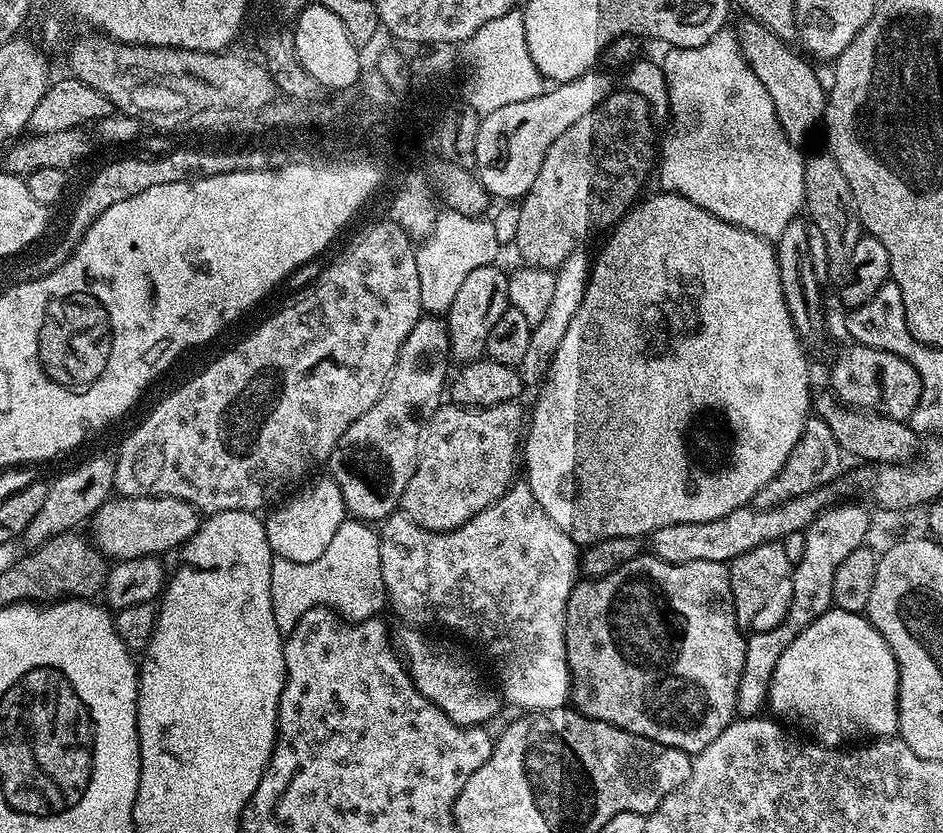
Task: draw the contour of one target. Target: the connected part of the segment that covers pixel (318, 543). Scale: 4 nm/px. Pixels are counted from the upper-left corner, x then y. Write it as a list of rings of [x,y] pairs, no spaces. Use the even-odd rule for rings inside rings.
[[[330,478],[323,479],[314,481],[309,488],[302,489],[285,504],[277,503],[267,513],[269,516],[263,517],[273,557],[290,562],[314,562],[314,558],[318,558],[326,551],[326,546],[330,546],[338,526],[342,526],[346,519],[346,509],[342,502],[342,490],[338,490]]]

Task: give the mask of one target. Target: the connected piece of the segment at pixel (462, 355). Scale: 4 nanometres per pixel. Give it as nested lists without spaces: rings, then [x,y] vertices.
[[[496,264],[478,266],[478,270],[470,270],[470,274],[466,274],[446,313],[448,350],[453,361],[460,360],[461,365],[466,365],[485,355],[494,322],[498,322],[498,318],[502,318],[502,314],[510,306],[508,278],[509,273],[503,272]]]

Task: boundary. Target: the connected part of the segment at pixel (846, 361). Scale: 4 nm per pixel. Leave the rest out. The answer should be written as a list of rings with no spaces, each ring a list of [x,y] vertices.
[[[853,343],[851,347],[837,358],[836,365],[832,368],[831,395],[841,404],[856,410],[875,410],[881,416],[911,421],[912,411],[918,406],[922,394],[918,370],[914,370],[914,366],[905,356],[867,348],[865,344]]]

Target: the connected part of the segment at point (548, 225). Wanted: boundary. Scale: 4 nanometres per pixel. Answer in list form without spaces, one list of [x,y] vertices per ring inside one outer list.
[[[614,90],[590,114],[585,114],[565,130],[554,146],[546,150],[542,170],[534,178],[534,186],[519,201],[520,213],[516,216],[516,252],[530,268],[560,268],[570,254],[583,249],[584,239],[599,228],[611,229],[619,224],[628,209],[637,203],[644,179],[653,171],[658,160],[658,138],[652,129],[654,112],[646,98],[631,90]]]

